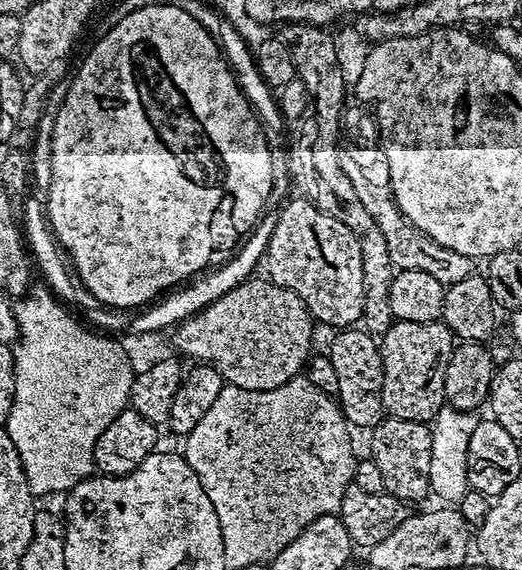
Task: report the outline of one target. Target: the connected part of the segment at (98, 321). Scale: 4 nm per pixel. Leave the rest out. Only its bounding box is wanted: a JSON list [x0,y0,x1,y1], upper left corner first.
[24,211,135,335]

